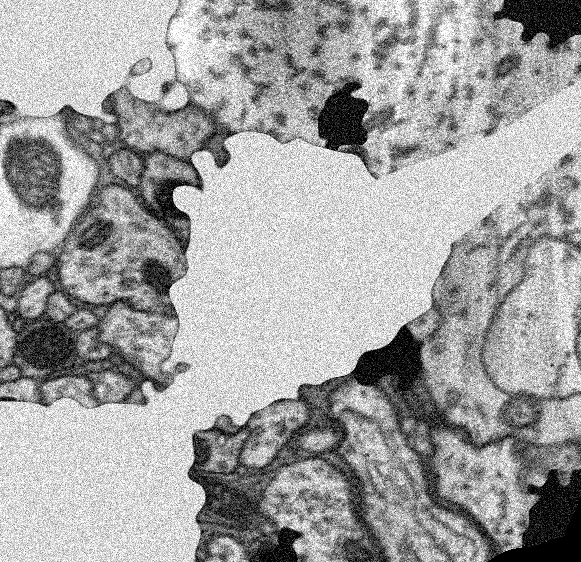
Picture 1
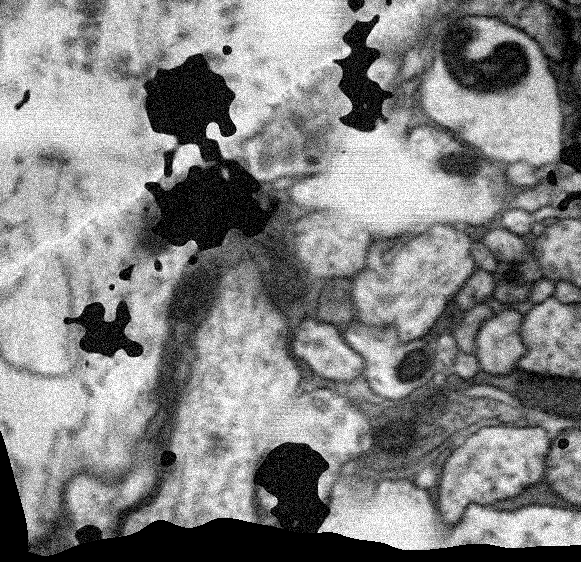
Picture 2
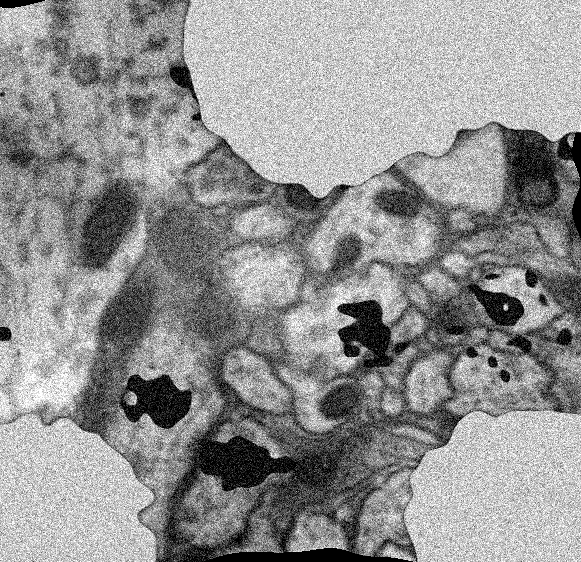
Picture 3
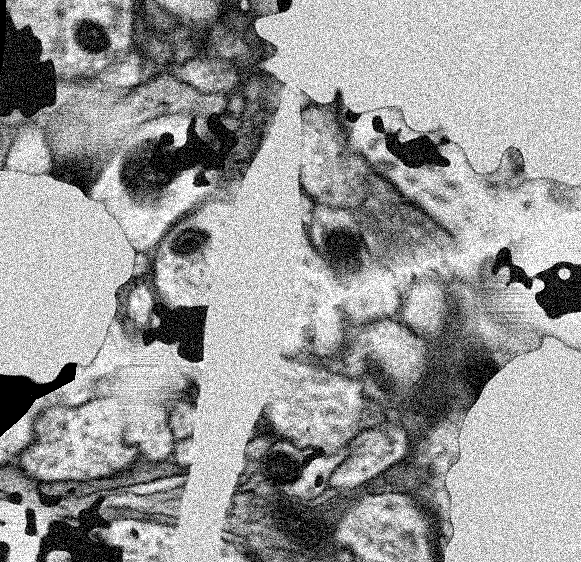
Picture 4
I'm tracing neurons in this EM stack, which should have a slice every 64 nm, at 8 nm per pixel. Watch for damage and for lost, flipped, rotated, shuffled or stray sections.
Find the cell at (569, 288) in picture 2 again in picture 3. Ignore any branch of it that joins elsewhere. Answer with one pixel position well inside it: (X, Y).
(498, 340)

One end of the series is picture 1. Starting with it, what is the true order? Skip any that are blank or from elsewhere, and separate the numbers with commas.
1, 4, 3, 2

